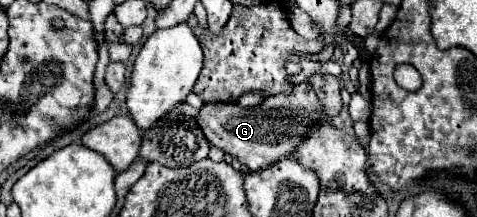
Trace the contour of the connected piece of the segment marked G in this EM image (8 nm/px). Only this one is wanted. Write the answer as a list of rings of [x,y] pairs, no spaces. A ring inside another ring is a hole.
[[[303,81],[293,89],[291,95],[265,97],[259,107],[243,109],[237,103],[213,103],[203,105],[193,119],[201,127],[211,147],[219,147],[239,163],[247,165],[251,171],[259,171],[279,159],[289,157],[295,151],[295,145],[301,143],[307,127],[311,127],[313,121],[323,119],[323,109],[319,107],[311,83]]]

